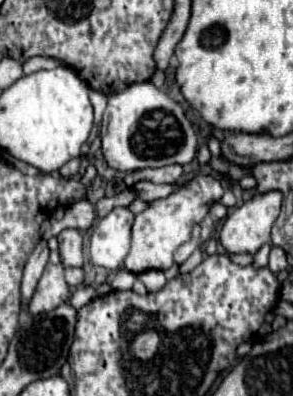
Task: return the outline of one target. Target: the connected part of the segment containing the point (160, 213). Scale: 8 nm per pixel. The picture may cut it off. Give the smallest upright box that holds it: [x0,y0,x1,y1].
[125,175,225,273]

